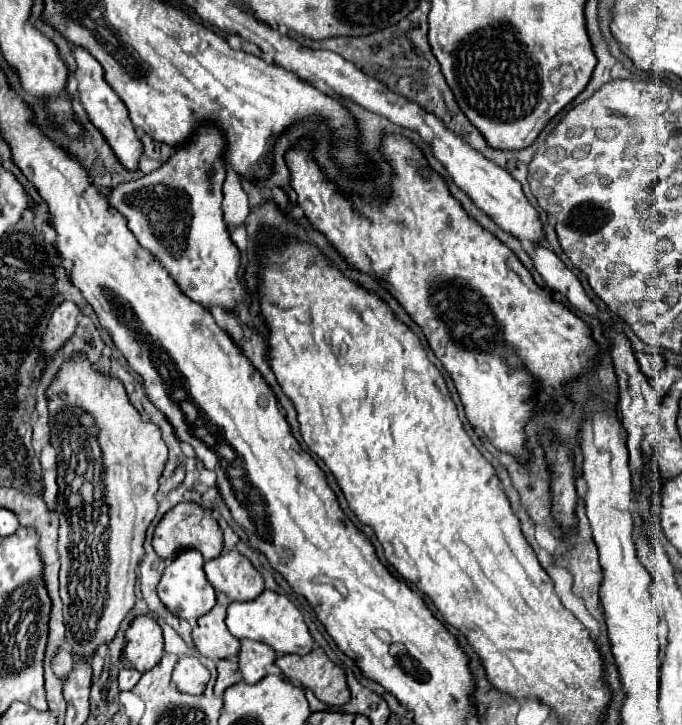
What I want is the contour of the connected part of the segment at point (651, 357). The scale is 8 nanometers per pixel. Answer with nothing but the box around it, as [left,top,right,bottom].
[634,352,664,378]

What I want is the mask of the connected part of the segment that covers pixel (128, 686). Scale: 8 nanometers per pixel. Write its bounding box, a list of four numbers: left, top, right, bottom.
[118,668,140,690]

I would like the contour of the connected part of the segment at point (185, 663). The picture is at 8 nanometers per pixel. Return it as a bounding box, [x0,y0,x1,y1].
[172,656,210,694]

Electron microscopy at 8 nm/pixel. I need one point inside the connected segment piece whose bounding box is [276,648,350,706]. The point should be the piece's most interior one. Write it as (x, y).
(316, 671)

